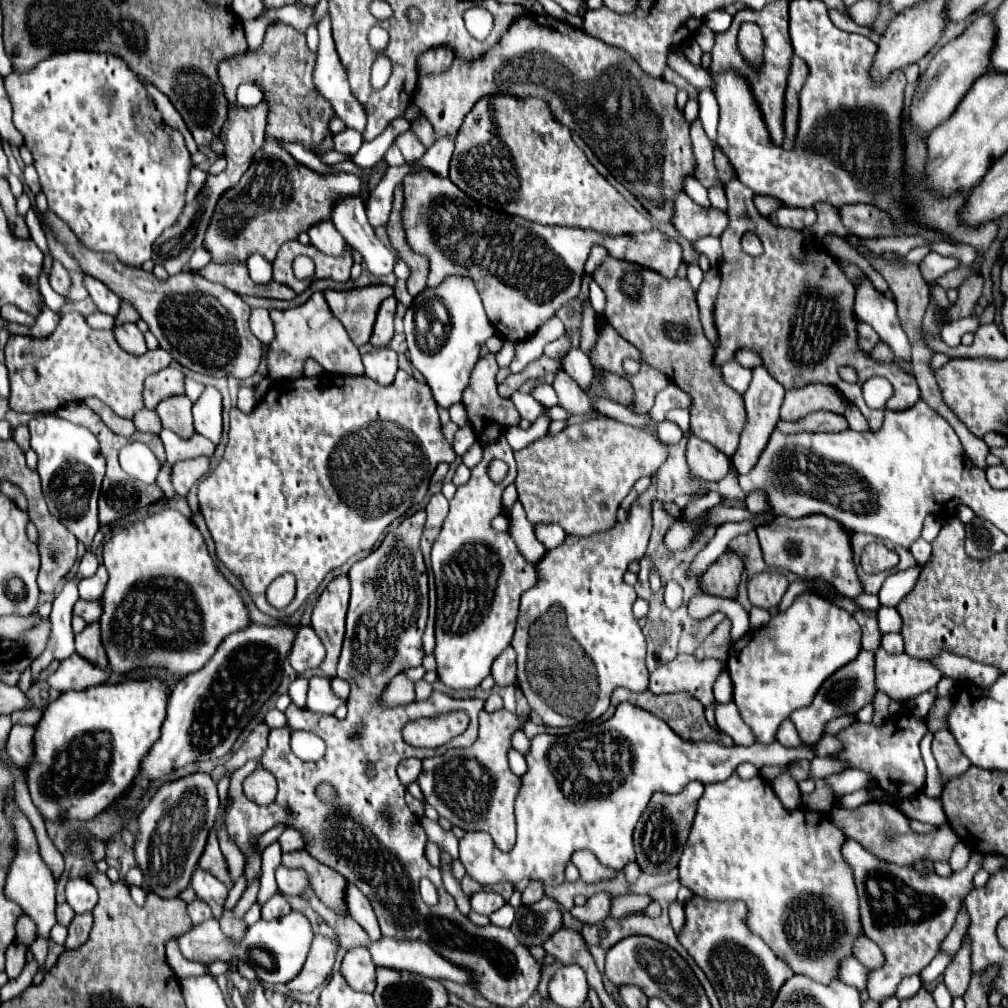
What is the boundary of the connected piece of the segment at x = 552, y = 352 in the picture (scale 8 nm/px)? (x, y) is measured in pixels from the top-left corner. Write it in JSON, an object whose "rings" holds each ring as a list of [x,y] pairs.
{"rings":[[[566,332],[564,336],[561,336],[559,339],[556,339],[548,343],[544,347],[543,354],[550,358],[561,360],[567,354],[569,348],[570,348],[570,336],[569,333]]]}

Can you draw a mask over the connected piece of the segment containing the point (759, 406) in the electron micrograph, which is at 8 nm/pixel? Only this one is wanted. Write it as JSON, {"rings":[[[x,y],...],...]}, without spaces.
{"rings":[[[754,368],[754,376],[752,376],[752,382],[750,382],[750,388],[744,394],[746,426],[744,426],[744,430],[740,434],[740,446],[738,446],[736,454],[732,456],[732,462],[734,462],[736,470],[738,470],[738,474],[750,472],[750,468],[758,462],[758,456],[760,456],[762,448],[766,446],[766,442],[768,442],[768,438],[770,438],[776,422],[780,420],[778,410],[780,410],[780,404],[784,400],[784,394],[786,394],[784,386],[778,380],[774,380],[766,372],[766,368]]]}

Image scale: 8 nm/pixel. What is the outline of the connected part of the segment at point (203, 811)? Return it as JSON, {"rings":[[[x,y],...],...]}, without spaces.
{"rings":[[[196,772],[186,778],[166,782],[150,798],[148,806],[138,816],[138,830],[134,842],[134,856],[144,874],[144,886],[160,898],[178,896],[196,870],[198,858],[204,850],[206,836],[212,830],[218,808],[216,784],[210,774]]]}

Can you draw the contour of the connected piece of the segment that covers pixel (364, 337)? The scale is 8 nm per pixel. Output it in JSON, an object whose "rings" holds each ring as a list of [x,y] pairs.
{"rings":[[[376,284],[354,288],[348,292],[326,290],[324,297],[332,314],[342,322],[356,346],[362,346],[370,340],[380,302],[392,294],[394,290],[390,286]]]}

